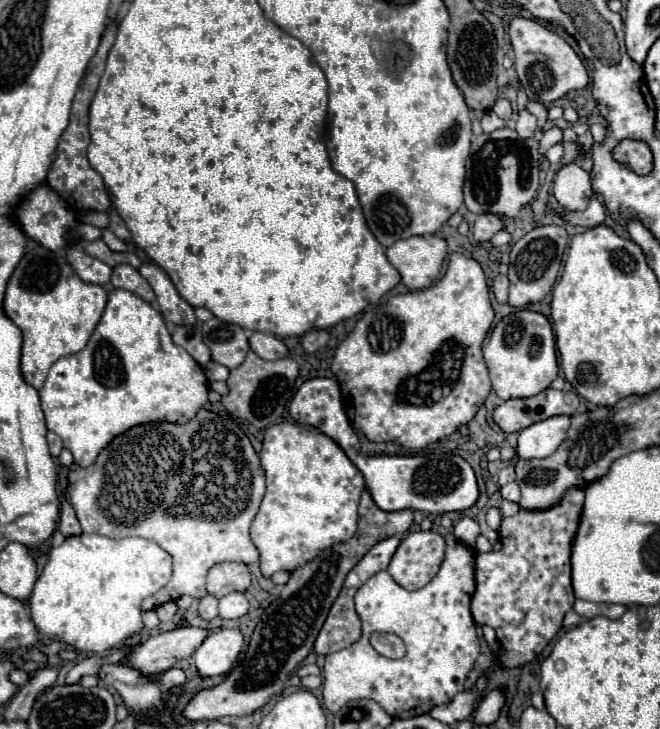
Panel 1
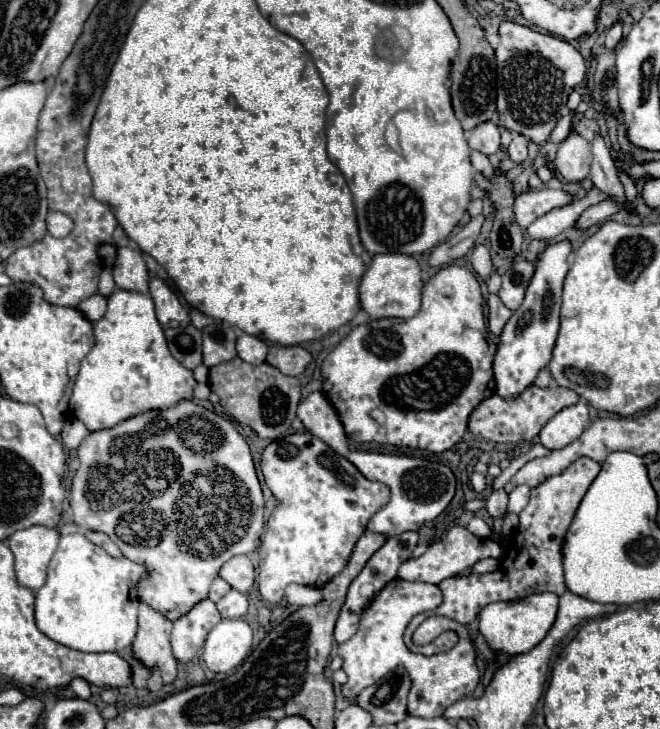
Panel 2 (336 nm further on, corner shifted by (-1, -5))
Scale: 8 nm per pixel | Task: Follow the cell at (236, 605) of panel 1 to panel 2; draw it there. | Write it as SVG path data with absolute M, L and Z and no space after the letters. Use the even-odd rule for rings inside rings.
M229 591L219 603L217 609L223 619L233 619L233 617L243 617L247 613L247 595L239 591Z

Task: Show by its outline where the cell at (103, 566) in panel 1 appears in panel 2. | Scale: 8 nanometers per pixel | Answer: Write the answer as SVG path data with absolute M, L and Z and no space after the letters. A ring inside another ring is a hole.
M83 533L65 535L51 557L45 585L35 593L35 623L41 633L65 647L89 653L117 653L135 639L139 609L137 585L147 575L141 563L127 557L111 557L85 539Z

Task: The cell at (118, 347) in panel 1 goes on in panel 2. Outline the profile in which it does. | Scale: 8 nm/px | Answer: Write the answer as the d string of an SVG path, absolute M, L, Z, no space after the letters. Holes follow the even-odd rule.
M115 289L107 299L107 313L95 323L95 345L81 361L69 409L93 433L119 425L139 413L169 409L183 399L193 399L195 385L193 371L179 365L167 349L163 329L155 317L153 299Z

